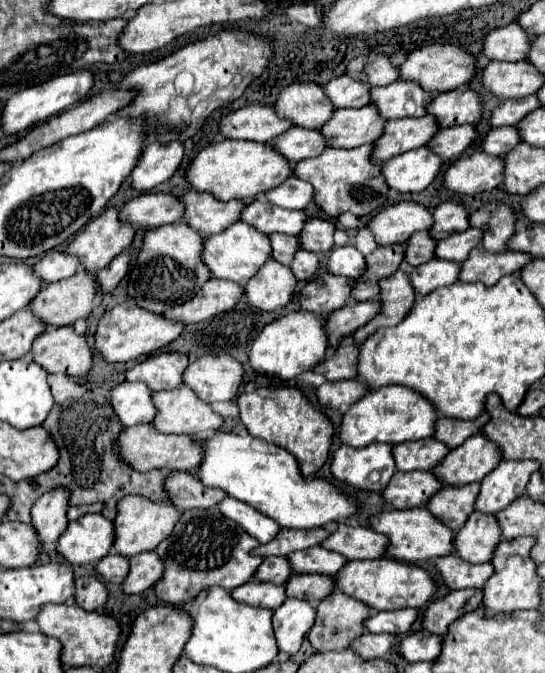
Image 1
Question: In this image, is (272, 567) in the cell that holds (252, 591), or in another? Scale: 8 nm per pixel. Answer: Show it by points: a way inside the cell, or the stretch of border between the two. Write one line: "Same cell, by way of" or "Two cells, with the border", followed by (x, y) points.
Two cells, with the border (255, 578), (276, 585), (285, 585)

